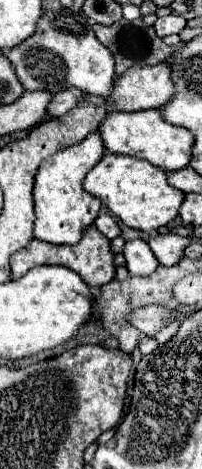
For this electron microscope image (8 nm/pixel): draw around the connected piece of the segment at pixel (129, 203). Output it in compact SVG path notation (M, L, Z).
M106 152L104 158L88 172L84 188L100 198L126 226L142 230L146 234L156 232L162 226L168 226L180 212L180 206L186 198L180 190L172 188L166 182L166 172L146 160L122 154Z

